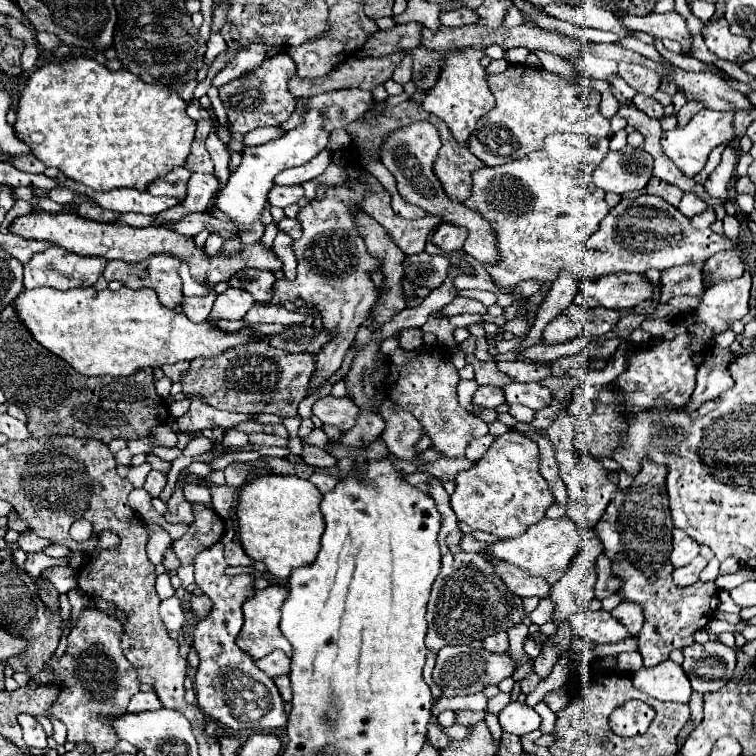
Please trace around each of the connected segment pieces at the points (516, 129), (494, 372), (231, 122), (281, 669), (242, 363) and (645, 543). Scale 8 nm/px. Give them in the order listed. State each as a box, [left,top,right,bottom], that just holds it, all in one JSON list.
[[468,65,612,167],[468,357,511,387],[220,53,296,153],[258,651,290,679],[182,343,314,419],[594,461,718,667]]

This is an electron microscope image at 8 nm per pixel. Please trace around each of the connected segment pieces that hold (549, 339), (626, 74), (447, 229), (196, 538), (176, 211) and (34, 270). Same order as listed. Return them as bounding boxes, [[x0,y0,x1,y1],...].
[[542,315,578,345],[618,63,660,95],[432,223,468,251],[174,503,224,565],[156,173,220,223],[24,247,106,289]]

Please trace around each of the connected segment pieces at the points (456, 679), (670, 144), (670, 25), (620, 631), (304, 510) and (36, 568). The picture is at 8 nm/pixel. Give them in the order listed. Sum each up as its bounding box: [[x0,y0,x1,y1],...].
[[434,647,514,697],[660,109,734,177],[620,11,692,53],[568,611,630,643],[238,475,324,579],[24,551,69,579]]

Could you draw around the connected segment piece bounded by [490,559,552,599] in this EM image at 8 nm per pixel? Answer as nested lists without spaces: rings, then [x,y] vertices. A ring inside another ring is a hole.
[[[492,561],[490,563],[494,565],[494,571],[496,575],[506,583],[506,587],[516,593],[518,597],[538,597],[538,599],[544,599],[550,595],[550,585],[548,581],[544,581],[542,577],[534,577],[534,575],[528,575],[524,569],[516,569],[514,565],[508,565],[508,563],[502,563],[502,561]]]

